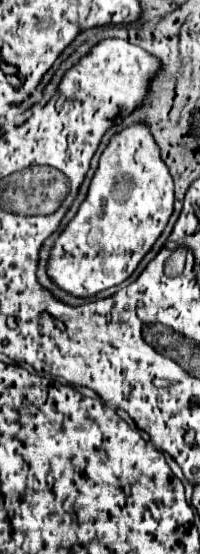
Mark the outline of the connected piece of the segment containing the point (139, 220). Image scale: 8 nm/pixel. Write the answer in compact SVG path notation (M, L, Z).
M139 122L117 132L99 158L87 198L51 246L47 276L79 298L91 298L101 290L119 286L165 230L173 200L173 178L149 126Z

